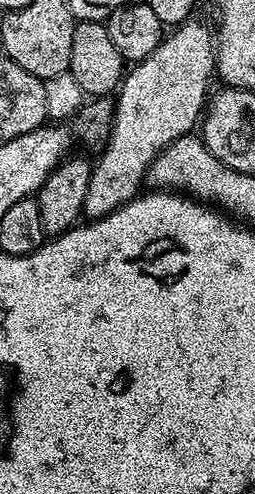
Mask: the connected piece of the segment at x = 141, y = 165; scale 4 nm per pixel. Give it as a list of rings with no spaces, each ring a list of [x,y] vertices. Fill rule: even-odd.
[[[197,18],[187,19],[184,24],[178,25],[174,29],[175,32],[172,34],[164,35],[162,42],[157,46],[157,50],[153,50],[153,54],[149,54],[149,58],[145,58],[144,60],[138,61],[134,65],[135,68],[126,73],[123,77],[122,84],[119,85],[117,89],[117,95],[113,100],[113,115],[111,118],[111,132],[107,136],[107,143],[103,145],[101,151],[98,153],[99,161],[96,159],[94,163],[91,165],[91,177],[89,178],[89,190],[85,190],[85,202],[83,203],[83,216],[86,217],[88,221],[92,220],[100,220],[101,218],[105,218],[112,212],[113,210],[117,210],[122,204],[127,204],[130,200],[135,199],[136,196],[140,195],[141,187],[140,184],[144,181],[144,178],[147,175],[147,168],[153,162],[153,158],[157,158],[157,154],[162,148],[165,146],[169,146],[173,143],[177,138],[181,138],[182,136],[188,135],[192,131],[191,128],[200,123],[201,117],[205,112],[205,105],[209,100],[209,91],[207,92],[207,87],[211,84],[211,76],[216,75],[215,70],[215,49],[213,47],[213,28],[211,28],[207,24],[202,24],[201,21],[197,20]]]

